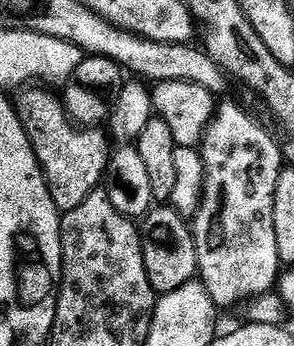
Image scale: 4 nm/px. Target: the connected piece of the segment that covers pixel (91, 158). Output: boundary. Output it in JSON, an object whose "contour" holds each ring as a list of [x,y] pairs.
{"contour":[[[30,86],[16,100],[18,117],[32,142],[32,150],[42,167],[48,190],[56,202],[59,213],[76,210],[88,194],[92,194],[103,183],[107,173],[112,148],[106,145],[108,136],[97,127],[79,127],[66,116],[65,106],[57,95],[53,96],[42,86]]]}

